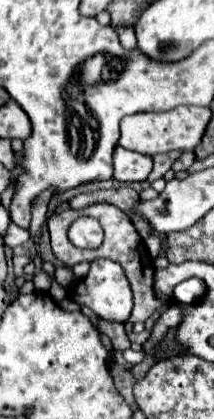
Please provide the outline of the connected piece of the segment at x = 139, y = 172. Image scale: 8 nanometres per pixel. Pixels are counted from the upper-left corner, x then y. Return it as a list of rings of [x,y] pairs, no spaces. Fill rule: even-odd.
[[[117,146],[113,152],[113,168],[113,178],[119,182],[143,182],[153,170],[153,160],[151,156]]]

